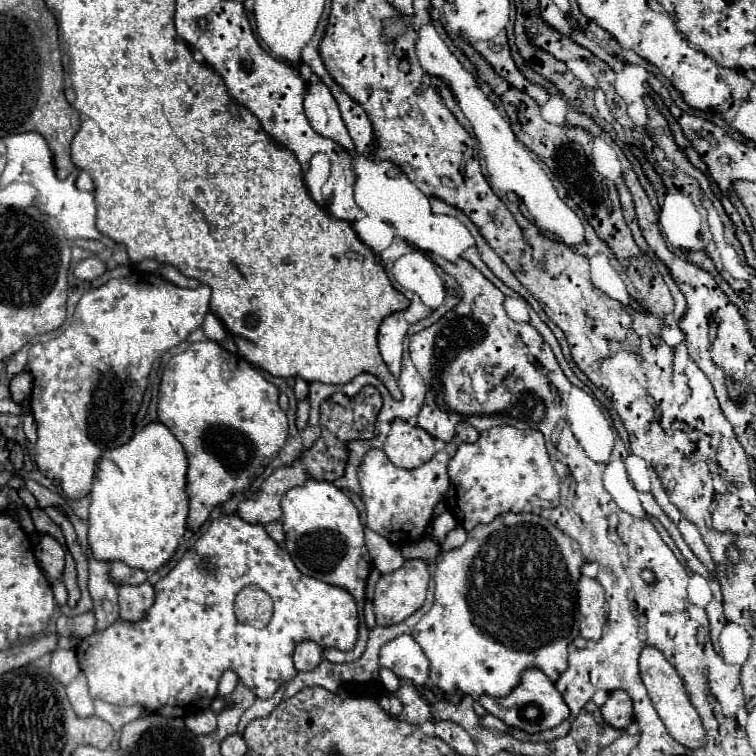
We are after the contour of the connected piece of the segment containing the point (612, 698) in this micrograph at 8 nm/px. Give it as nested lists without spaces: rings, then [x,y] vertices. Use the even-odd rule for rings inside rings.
[[[613,691],[607,699],[607,703],[601,707],[603,719],[615,727],[615,729],[627,729],[627,725],[633,721],[633,707],[631,699],[625,691]]]

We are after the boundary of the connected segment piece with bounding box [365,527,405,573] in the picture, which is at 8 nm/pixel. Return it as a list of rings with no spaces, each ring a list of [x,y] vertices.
[[[365,527],[365,547],[367,547],[375,567],[381,573],[391,573],[391,571],[399,569],[403,565],[403,561],[405,561],[403,555],[395,547],[391,547],[391,543],[385,537],[377,535],[369,527]]]

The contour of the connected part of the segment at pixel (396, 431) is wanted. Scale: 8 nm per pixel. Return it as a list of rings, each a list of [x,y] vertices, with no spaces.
[[[395,419],[385,439],[383,451],[397,467],[415,469],[435,455],[433,443],[435,439],[421,427],[413,427],[403,419]]]

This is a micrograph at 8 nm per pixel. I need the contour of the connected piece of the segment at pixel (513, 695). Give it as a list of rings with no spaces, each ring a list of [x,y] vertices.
[[[539,669],[525,671],[521,685],[517,685],[507,697],[499,699],[499,697],[483,695],[483,697],[479,697],[479,703],[487,709],[487,713],[499,717],[509,727],[517,727],[527,733],[541,733],[541,731],[553,729],[569,717],[569,707],[563,701],[561,693],[555,689],[555,685],[549,681],[549,677],[545,673],[541,673]]]

